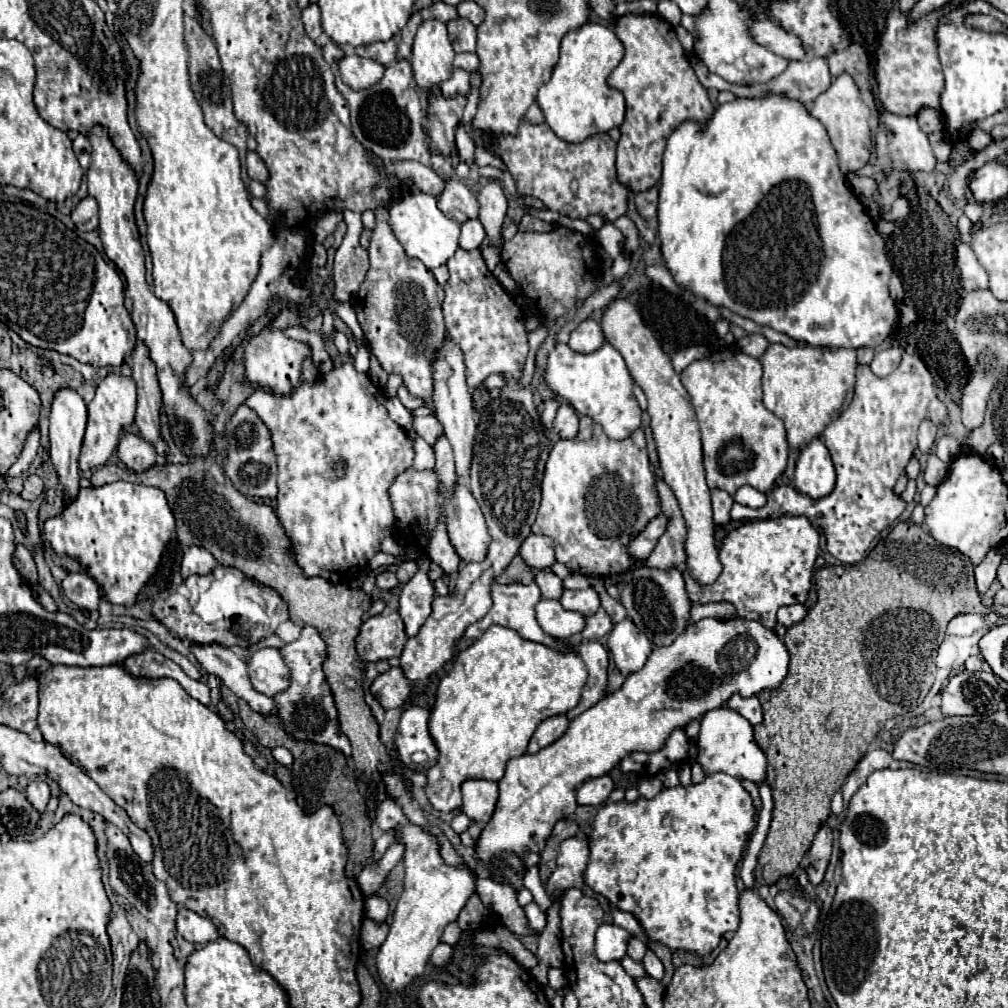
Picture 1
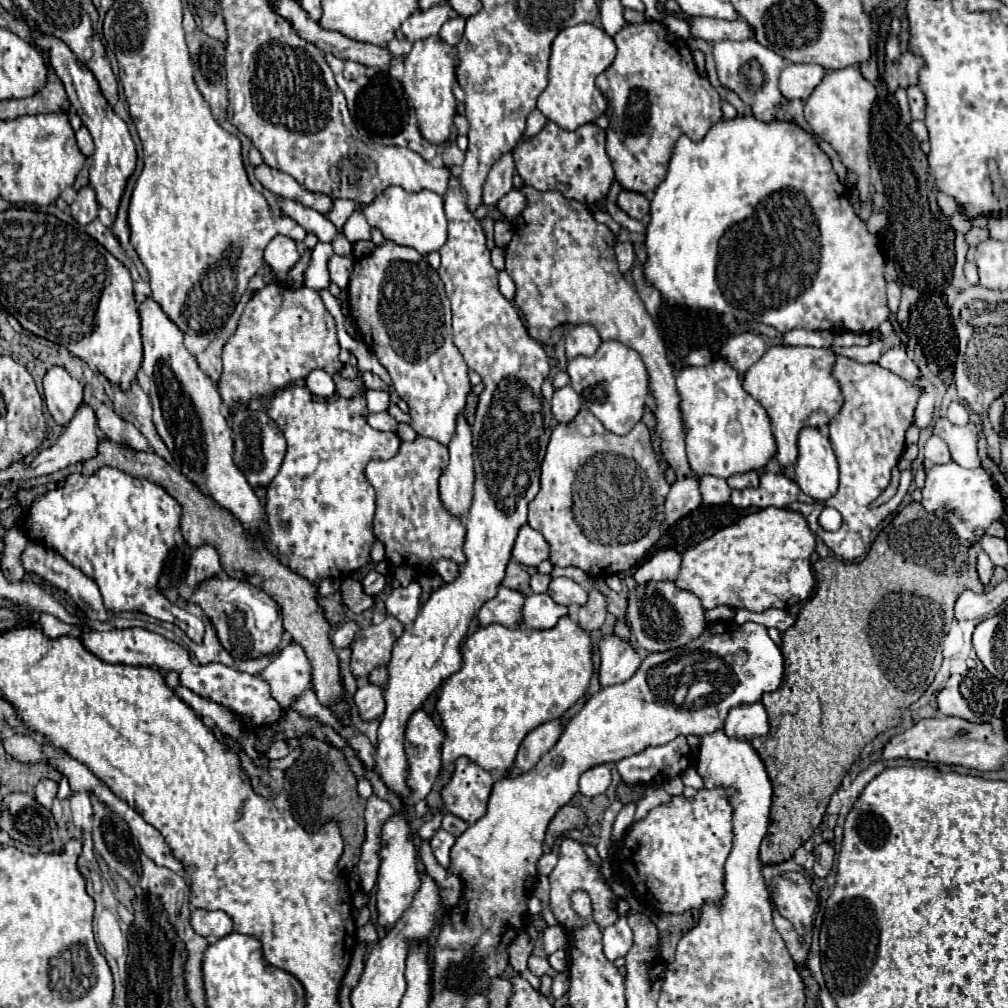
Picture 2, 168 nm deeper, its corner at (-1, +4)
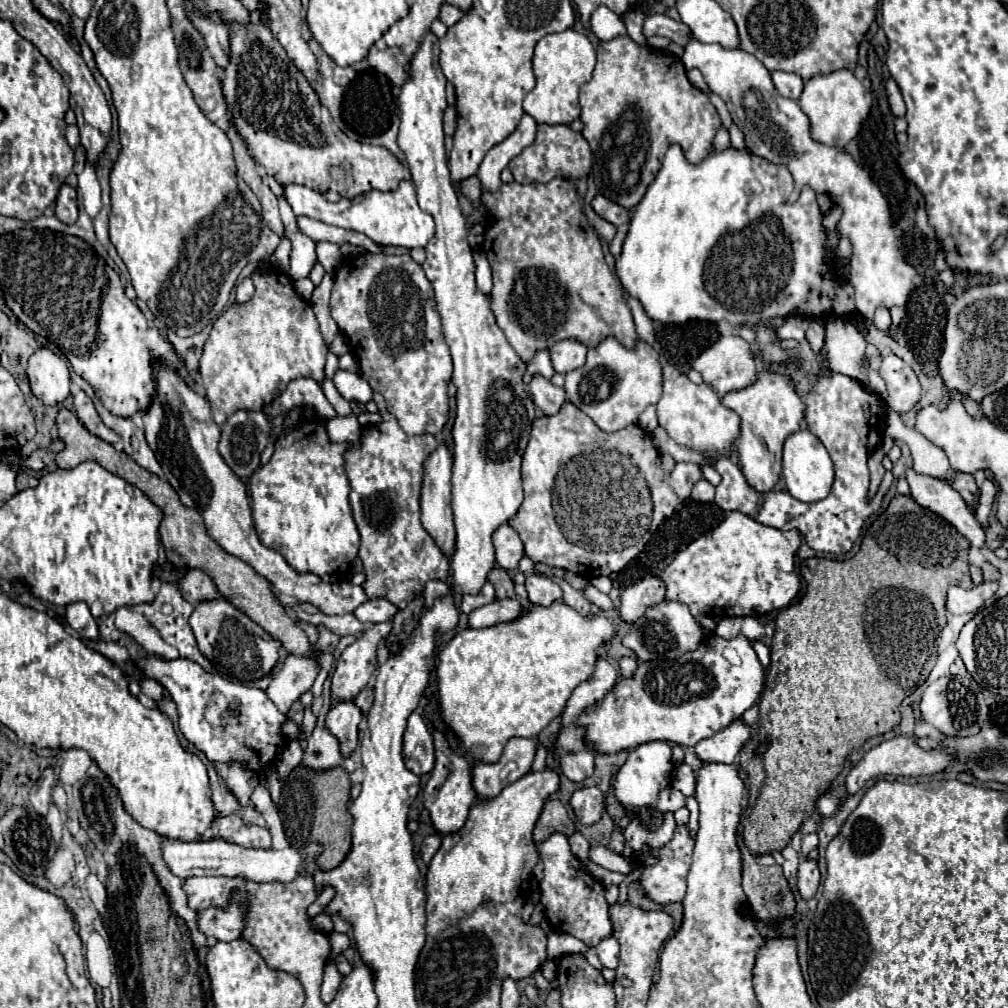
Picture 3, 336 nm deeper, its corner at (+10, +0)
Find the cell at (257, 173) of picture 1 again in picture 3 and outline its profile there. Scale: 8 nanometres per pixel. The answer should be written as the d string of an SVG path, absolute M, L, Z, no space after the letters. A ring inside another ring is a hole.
M408 180L400 182L398 190L394 192L370 190L356 198L342 198L336 204L328 202L320 192L310 190L306 186L288 184L288 186L282 186L282 190L284 190L286 202L292 206L296 216L308 216L326 224L334 224L346 230L366 234L370 240L382 246L398 246L398 248L408 248L408 250L424 248L434 236L434 220L428 212L424 212L418 206L416 188Z

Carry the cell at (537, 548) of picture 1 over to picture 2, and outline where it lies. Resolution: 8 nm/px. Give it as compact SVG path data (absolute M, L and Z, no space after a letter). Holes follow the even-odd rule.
M525 524L525 526L521 526L521 530L515 538L515 546L513 546L511 556L517 564L535 568L543 560L549 558L549 544L537 530L533 530Z

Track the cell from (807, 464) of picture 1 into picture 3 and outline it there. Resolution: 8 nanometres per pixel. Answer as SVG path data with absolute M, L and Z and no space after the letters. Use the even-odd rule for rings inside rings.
M798 430L790 434L784 442L784 482L788 492L802 502L818 502L828 496L834 480L834 466L824 448L824 444L808 430Z

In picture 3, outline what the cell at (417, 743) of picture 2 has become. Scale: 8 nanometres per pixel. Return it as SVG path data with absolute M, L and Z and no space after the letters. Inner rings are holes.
M416 712L410 714L408 728L404 732L404 762L406 762L406 768L416 776L428 774L434 768L432 736L424 720Z

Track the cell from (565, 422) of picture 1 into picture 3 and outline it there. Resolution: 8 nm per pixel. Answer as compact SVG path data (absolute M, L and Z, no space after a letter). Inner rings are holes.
M534 376L530 382L530 394L534 398L534 404L546 414L554 416L560 412L562 404L566 402L566 392L560 386L554 386L550 380L542 376Z

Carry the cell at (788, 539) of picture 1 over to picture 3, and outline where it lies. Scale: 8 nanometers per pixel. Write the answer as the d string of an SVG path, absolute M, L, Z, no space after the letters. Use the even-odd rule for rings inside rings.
M730 512L728 518L716 530L711 530L694 540L686 550L678 552L678 556L664 568L662 580L666 582L666 598L684 602L694 618L764 616L772 610L780 610L788 606L800 592L800 578L794 568L794 556L800 548L800 542L802 536L798 530L784 532L772 526L764 526L742 512Z

